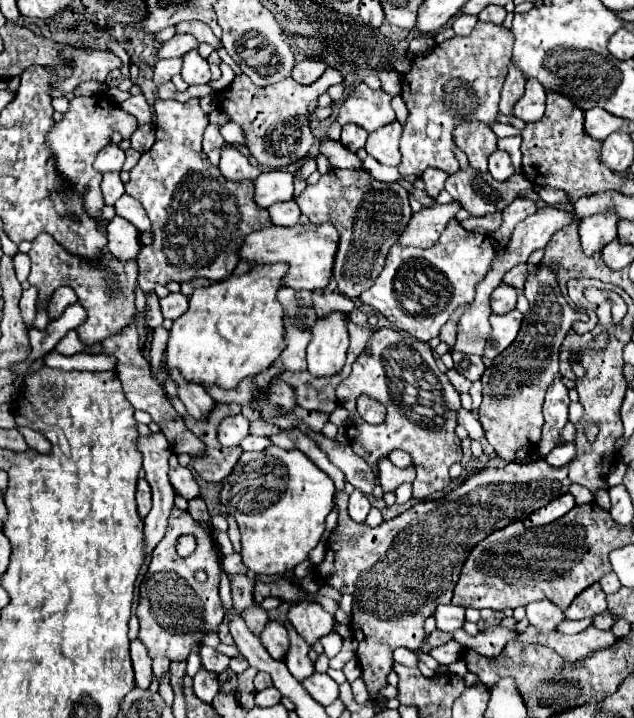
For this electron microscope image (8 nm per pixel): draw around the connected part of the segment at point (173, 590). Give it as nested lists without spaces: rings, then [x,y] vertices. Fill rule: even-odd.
[[[172,508],[168,518],[168,528],[160,544],[152,552],[152,560],[144,580],[140,582],[140,598],[136,616],[140,620],[138,640],[146,646],[150,656],[168,656],[170,660],[186,660],[192,644],[202,642],[206,632],[216,632],[224,620],[224,612],[218,596],[220,582],[220,558],[218,548],[212,544],[210,530],[204,530],[186,510]],[[184,534],[196,536],[196,550],[188,558],[176,554],[176,542]],[[196,570],[208,574],[206,582],[194,578]]]

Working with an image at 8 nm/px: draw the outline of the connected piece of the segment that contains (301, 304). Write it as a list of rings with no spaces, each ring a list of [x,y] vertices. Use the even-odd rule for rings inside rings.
[[[280,288],[278,300],[286,310],[286,350],[280,356],[282,368],[290,372],[306,370],[306,346],[310,342],[310,328],[316,322],[312,308],[312,292]]]

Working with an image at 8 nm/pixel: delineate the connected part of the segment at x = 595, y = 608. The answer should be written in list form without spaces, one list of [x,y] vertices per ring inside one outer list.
[[[592,584],[588,586],[576,600],[574,604],[570,604],[570,608],[564,610],[568,620],[580,620],[580,618],[588,618],[588,616],[596,616],[600,612],[606,610],[606,594],[602,592],[600,584]]]

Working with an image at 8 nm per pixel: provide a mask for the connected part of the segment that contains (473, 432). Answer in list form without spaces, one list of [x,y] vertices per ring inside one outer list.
[[[460,408],[460,410],[456,412],[456,422],[468,430],[468,434],[470,434],[470,438],[472,438],[472,440],[478,440],[478,442],[482,440],[482,436],[484,436],[482,426],[480,426],[478,418],[476,418],[470,410]]]

